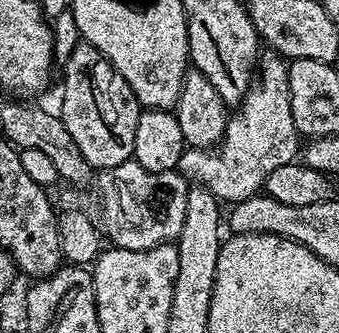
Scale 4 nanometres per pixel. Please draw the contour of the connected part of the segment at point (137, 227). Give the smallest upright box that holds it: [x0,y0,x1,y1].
[92,160,188,251]

